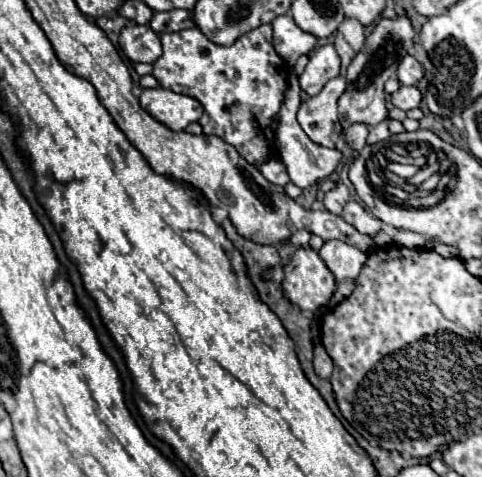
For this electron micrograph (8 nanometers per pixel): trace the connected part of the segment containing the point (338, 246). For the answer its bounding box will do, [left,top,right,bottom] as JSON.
[315,240,367,318]

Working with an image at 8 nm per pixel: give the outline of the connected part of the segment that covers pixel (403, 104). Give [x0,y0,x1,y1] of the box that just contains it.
[391,86,421,112]

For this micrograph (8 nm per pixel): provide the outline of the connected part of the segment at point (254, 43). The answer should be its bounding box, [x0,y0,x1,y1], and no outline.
[153,24,287,164]

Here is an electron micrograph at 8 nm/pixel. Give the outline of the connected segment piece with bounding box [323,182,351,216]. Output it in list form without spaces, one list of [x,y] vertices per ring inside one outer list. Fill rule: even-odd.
[[[339,182],[335,190],[331,190],[331,192],[327,192],[327,194],[325,194],[323,204],[325,204],[325,208],[327,208],[331,214],[339,214],[339,216],[341,216],[343,208],[345,208],[345,204],[347,204],[349,200],[351,200],[349,190]]]

